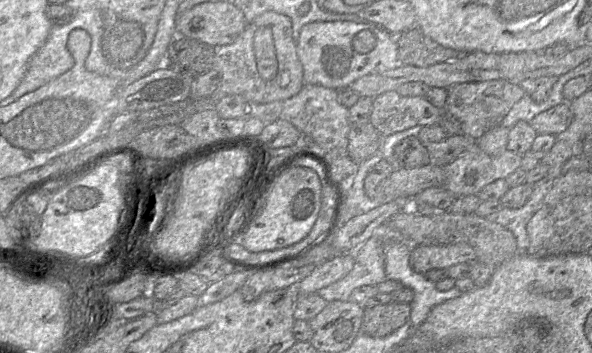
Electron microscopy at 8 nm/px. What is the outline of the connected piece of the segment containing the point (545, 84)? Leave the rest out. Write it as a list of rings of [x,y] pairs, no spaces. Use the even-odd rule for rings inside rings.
[[[556,76],[525,79],[519,84],[506,80],[489,80],[482,82],[465,82],[449,87],[445,110],[451,113],[461,124],[462,134],[477,140],[492,128],[501,125],[511,108],[525,95],[535,102],[544,101],[550,94]]]

